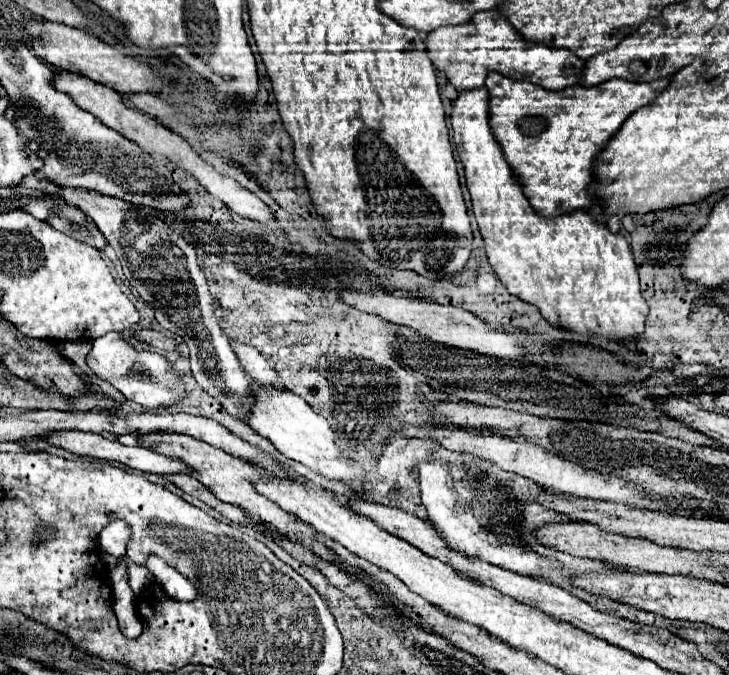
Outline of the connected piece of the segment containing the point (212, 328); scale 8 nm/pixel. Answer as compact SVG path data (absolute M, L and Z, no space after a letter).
M57 185L55 189L57 195L61 195L67 203L79 207L95 221L107 243L117 251L125 279L155 311L157 323L173 335L179 335L187 343L191 371L197 383L219 403L223 403L229 415L247 421L243 419L243 407L247 407L245 401L247 397L251 397L251 379L239 367L239 361L231 351L231 341L227 335L223 335L219 321L213 315L213 297L209 293L207 279L197 265L195 247L189 245L167 223L163 223L155 215L155 211L147 207L139 209L139 205L81 187L75 189Z

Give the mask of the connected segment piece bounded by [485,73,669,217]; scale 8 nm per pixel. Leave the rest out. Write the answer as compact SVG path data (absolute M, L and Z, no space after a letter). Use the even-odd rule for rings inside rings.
M489 73L485 79L489 91L489 125L535 213L541 217L559 217L579 209L591 209L593 197L589 195L589 185L593 185L593 159L611 135L619 131L621 123L639 107L649 105L667 85L669 77L651 83L609 79L595 87L573 85L557 93L527 81Z

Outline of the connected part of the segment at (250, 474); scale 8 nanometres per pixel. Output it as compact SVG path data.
M151 431L151 433L133 433L137 437L137 445L139 447L149 447L165 457L171 457L171 459L177 459L181 461L183 465L187 465L191 471L193 471L193 477L203 483L217 499L225 501L225 503L231 503L235 507L241 507L243 511L247 511L253 519L261 519L265 523L269 523L271 527L279 529L279 531L287 531L287 535L291 535L291 539L303 539L303 547L311 549L315 555L319 557L329 557L329 561L333 561L335 557L331 555L331 551L325 551L327 547L323 547L321 543L311 543L311 527L301 523L297 517L291 517L289 513L285 513L283 509L279 509L275 503L271 503L267 497L259 495L255 491L255 483L257 479L261 477L257 473L257 469L243 461L243 459L237 459L229 453L225 453L223 449L217 449L217 447L211 447L209 443L205 441L199 441L199 439L193 439L189 435L181 435L181 433L167 433L167 431Z

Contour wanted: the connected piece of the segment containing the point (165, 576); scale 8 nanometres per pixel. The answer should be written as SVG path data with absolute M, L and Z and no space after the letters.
M149 557L145 567L155 575L157 583L165 589L165 593L169 597L179 599L179 601L191 601L191 599L195 599L195 587L189 583L189 579L185 579L175 569L171 569L167 563L163 563L163 559Z

